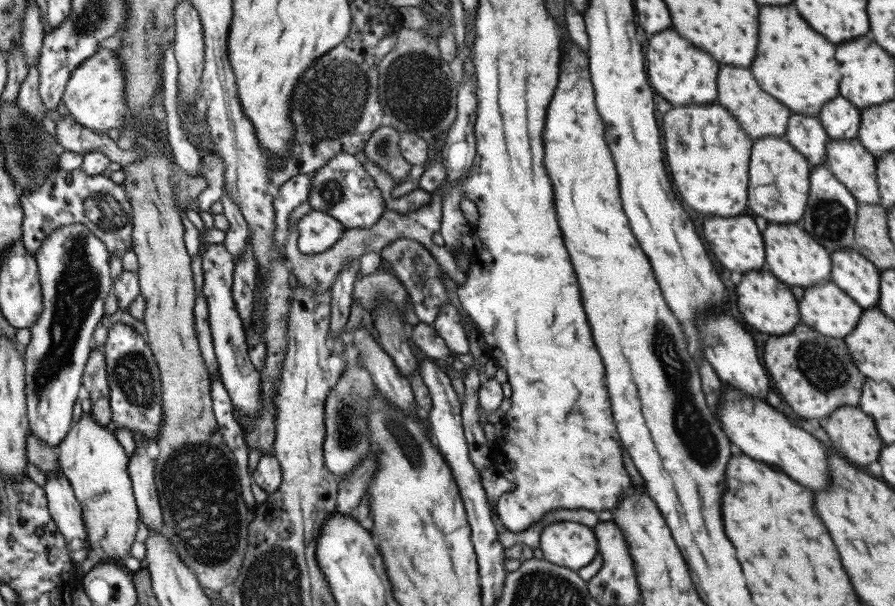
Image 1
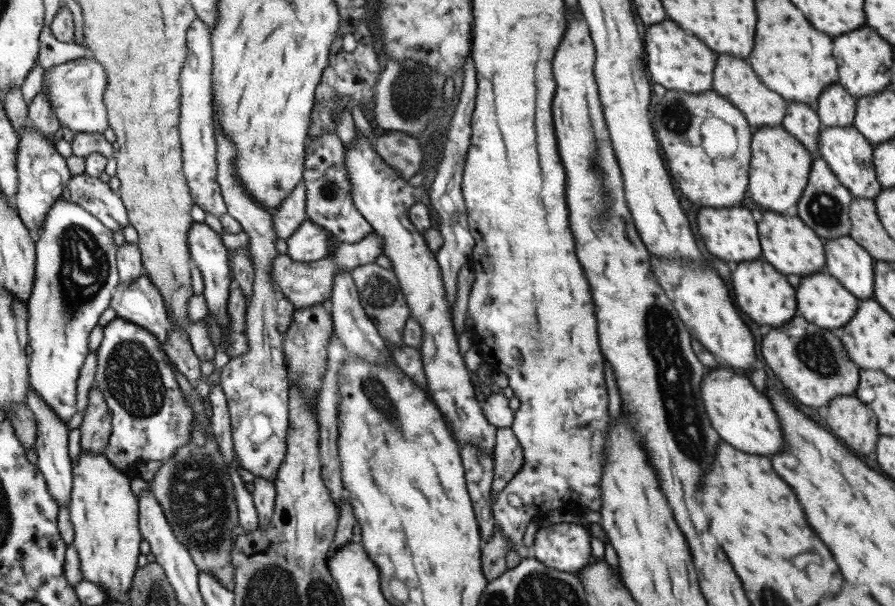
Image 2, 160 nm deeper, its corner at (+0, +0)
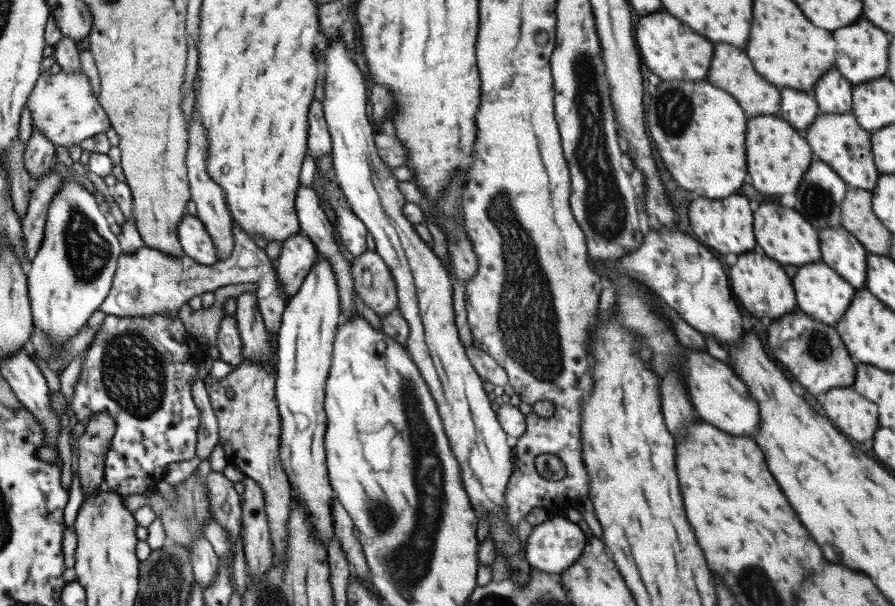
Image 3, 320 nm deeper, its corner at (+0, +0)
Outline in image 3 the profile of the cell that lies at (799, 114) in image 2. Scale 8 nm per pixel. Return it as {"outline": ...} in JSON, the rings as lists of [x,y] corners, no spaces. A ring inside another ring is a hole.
{"outline":[[[781,88],[781,102],[777,115],[788,122],[796,131],[804,132],[813,119],[819,114],[819,108],[813,97],[791,90]]]}

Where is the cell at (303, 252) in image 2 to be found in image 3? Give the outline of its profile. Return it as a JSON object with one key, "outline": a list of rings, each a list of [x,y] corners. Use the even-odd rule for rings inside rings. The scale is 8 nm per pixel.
{"outline":[[[300,233],[285,240],[276,258],[276,275],[280,282],[280,294],[288,300],[300,289],[310,264],[313,264],[316,250],[309,239]]]}

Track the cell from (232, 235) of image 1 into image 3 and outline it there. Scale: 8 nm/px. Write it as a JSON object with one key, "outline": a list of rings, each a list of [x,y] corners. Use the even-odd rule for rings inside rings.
{"outline":[[[245,291],[236,299],[234,317],[241,341],[241,356],[246,360],[272,362],[272,348],[257,309],[256,293]]]}

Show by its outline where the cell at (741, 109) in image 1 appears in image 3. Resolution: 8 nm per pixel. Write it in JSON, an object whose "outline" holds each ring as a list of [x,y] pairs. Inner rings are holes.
{"outline":[[[713,44],[713,58],[711,58],[705,79],[716,86],[715,88],[719,88],[735,98],[735,102],[745,113],[746,119],[754,116],[775,115],[779,110],[780,90],[755,72],[749,58],[739,48],[733,48],[729,44]]]}

